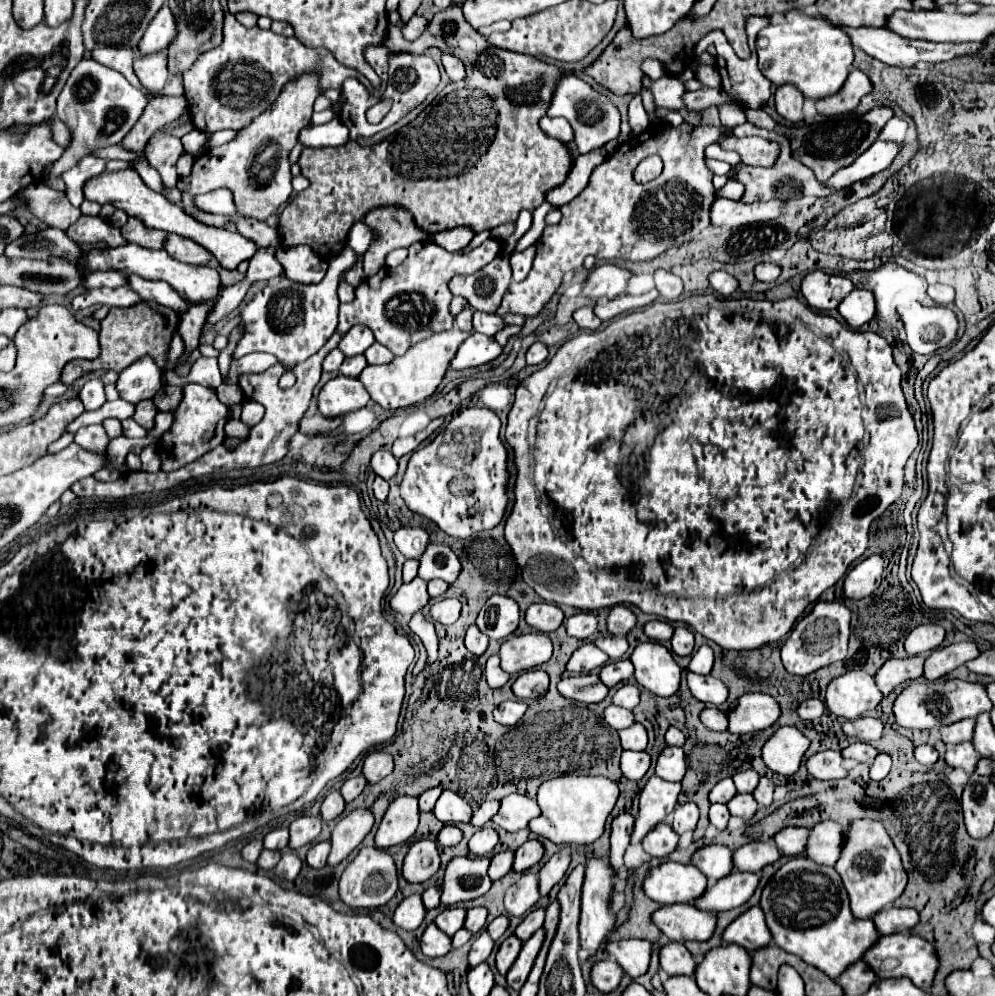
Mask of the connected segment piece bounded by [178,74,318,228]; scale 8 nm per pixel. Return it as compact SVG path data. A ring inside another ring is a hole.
M302 76L292 84L286 84L282 94L276 98L276 102L262 112L250 128L244 128L238 132L238 136L224 144L216 146L204 154L200 154L194 160L192 172L186 178L178 180L178 190L182 194L182 210L188 216L194 216L196 220L202 220L202 224L210 224L216 228L224 228L232 224L230 216L212 214L194 204L194 198L198 194L216 190L216 188L228 188L234 196L236 214L240 218L252 218L258 222L266 222L266 218L276 212L284 202L288 202L292 194L292 176L290 176L290 164L288 154L296 146L298 132L304 126L310 126L312 116L312 104L318 96L318 84L314 76Z

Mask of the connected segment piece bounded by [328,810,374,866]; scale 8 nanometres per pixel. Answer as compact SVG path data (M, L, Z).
M354 810L348 816L344 816L330 836L332 850L328 856L328 866L336 866L344 858L348 858L350 852L356 850L364 836L372 830L372 824L374 816L370 810Z

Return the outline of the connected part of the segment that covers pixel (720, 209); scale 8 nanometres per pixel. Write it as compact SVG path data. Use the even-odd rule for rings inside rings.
M718 198L710 206L710 224L724 228L724 226L744 226L752 222L766 222L778 216L780 206L782 206L780 200L742 204L736 200Z

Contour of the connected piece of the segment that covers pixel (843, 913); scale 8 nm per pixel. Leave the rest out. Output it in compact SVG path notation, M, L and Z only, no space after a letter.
M806 856L790 858L782 864L762 890L760 908L766 916L772 942L782 950L800 956L806 964L820 968L830 978L836 978L848 964L862 958L862 954L878 940L878 932L870 918L856 920L850 912L848 894L838 872L830 866L814 864Z

